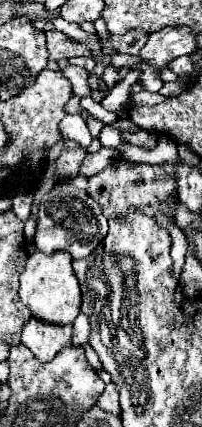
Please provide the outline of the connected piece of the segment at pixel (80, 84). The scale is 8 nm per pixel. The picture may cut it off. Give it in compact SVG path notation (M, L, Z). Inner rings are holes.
M69 64L65 68L60 69L60 72L68 78L74 95L80 97L91 96L91 89L88 86L89 73L85 69Z

